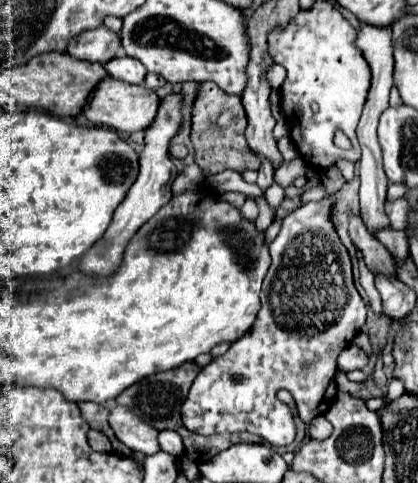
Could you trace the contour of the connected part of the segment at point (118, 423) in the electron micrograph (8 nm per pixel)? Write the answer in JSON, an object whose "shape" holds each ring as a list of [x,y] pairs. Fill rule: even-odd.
{"shape":[[[115,406],[109,414],[109,424],[115,432],[115,436],[131,450],[143,452],[145,456],[159,452],[159,442],[157,442],[157,430],[143,422],[139,416],[135,416],[131,410],[125,406]]]}

